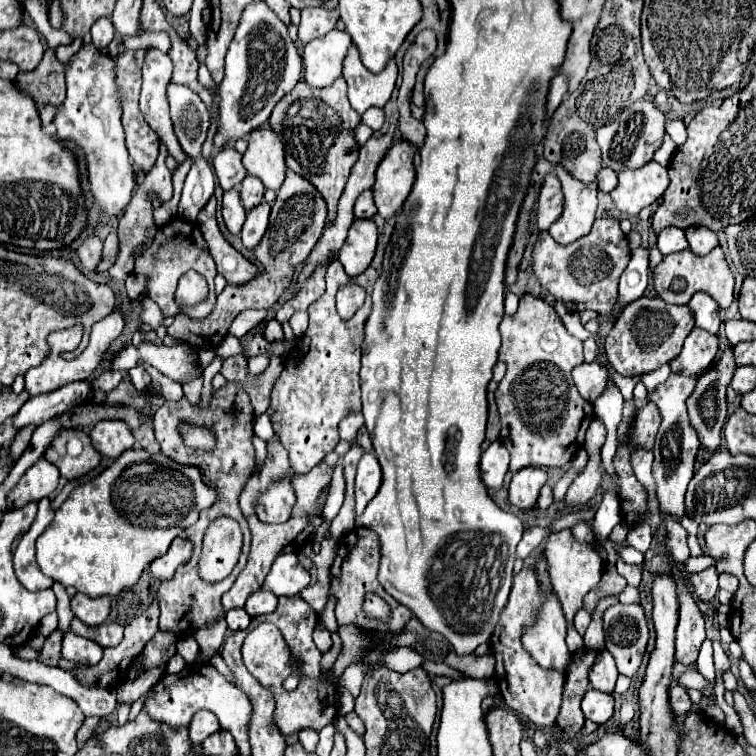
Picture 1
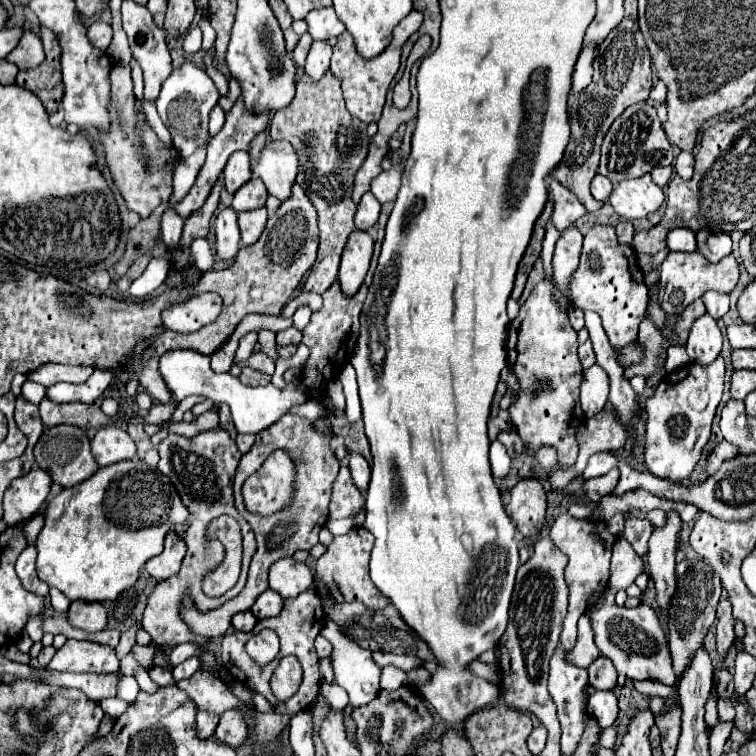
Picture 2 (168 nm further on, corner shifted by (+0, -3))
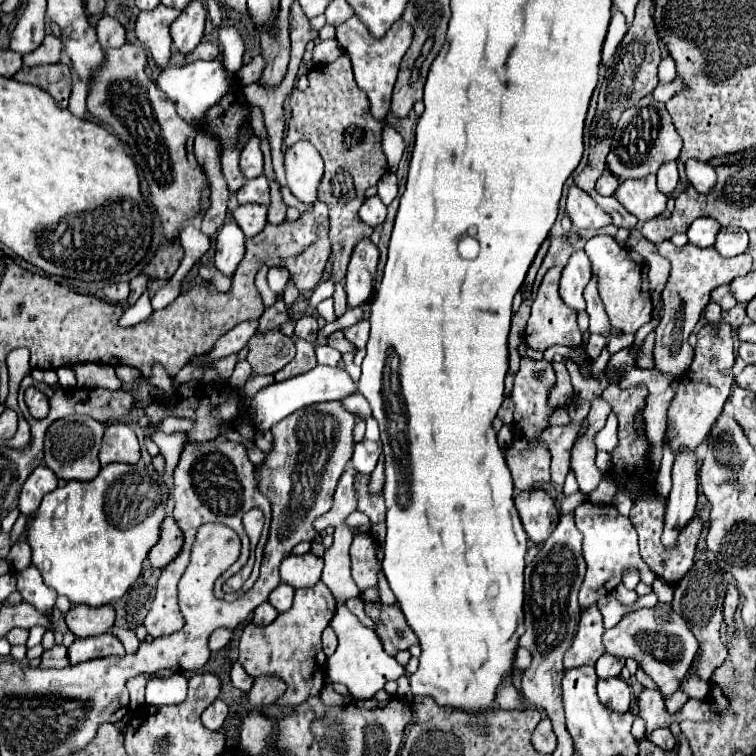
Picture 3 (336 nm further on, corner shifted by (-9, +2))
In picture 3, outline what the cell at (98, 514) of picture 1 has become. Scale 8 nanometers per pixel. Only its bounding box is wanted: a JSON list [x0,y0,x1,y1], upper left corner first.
[26,464,168,608]

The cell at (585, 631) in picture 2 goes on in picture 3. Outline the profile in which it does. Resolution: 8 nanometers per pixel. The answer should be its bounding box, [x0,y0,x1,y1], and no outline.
[564,606,604,668]

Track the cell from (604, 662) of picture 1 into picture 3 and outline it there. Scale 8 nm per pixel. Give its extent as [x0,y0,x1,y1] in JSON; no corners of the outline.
[596,654,624,678]

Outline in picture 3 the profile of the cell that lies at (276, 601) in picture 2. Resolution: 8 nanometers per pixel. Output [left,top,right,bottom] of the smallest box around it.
[268,584,294,612]

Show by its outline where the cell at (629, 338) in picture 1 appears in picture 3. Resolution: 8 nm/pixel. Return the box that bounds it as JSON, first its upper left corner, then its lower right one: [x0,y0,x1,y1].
[712,284,736,310]

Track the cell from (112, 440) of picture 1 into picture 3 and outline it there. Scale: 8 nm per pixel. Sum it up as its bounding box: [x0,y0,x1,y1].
[100,424,140,464]

